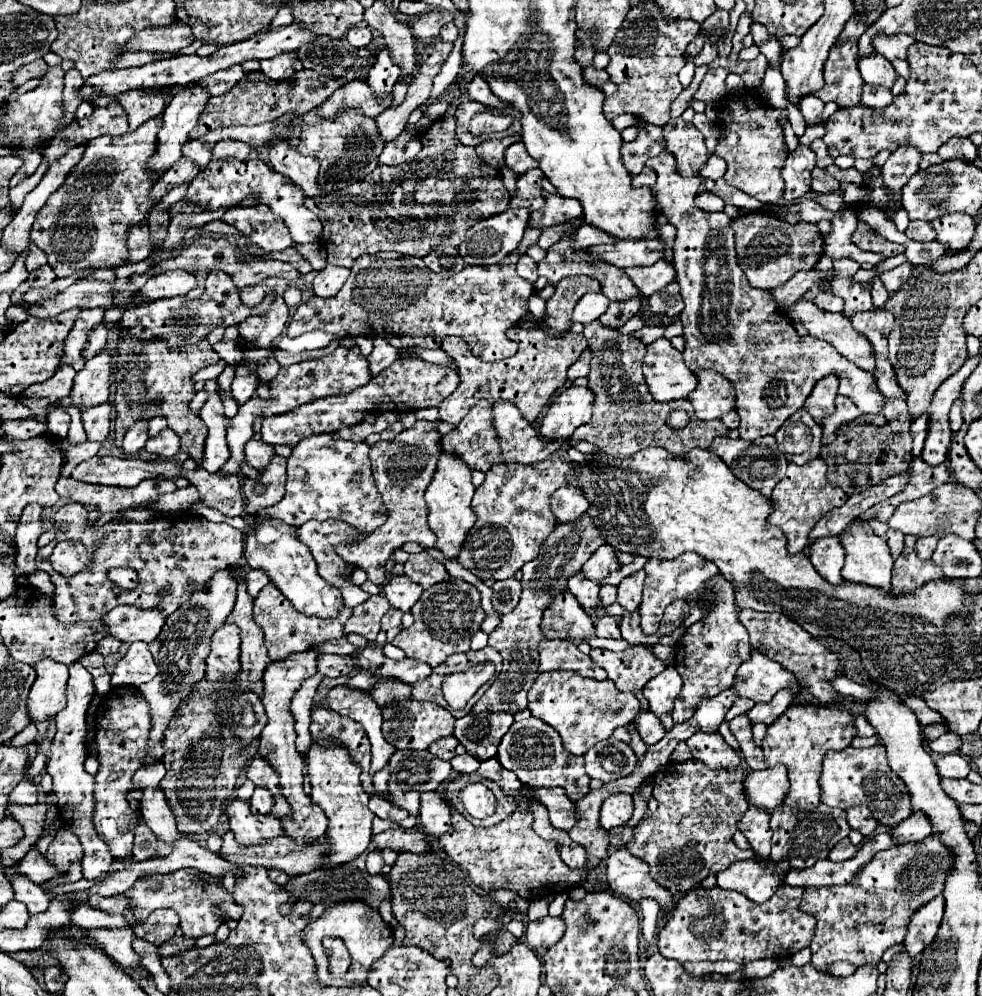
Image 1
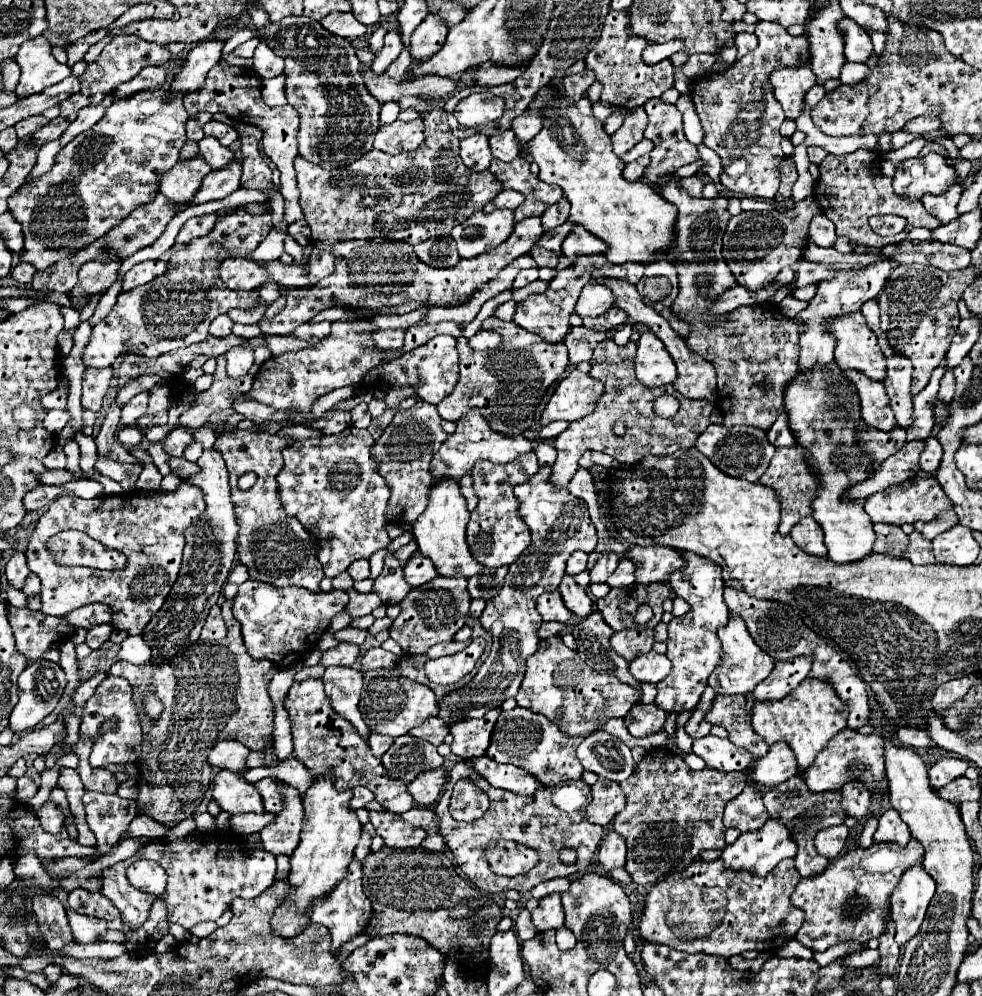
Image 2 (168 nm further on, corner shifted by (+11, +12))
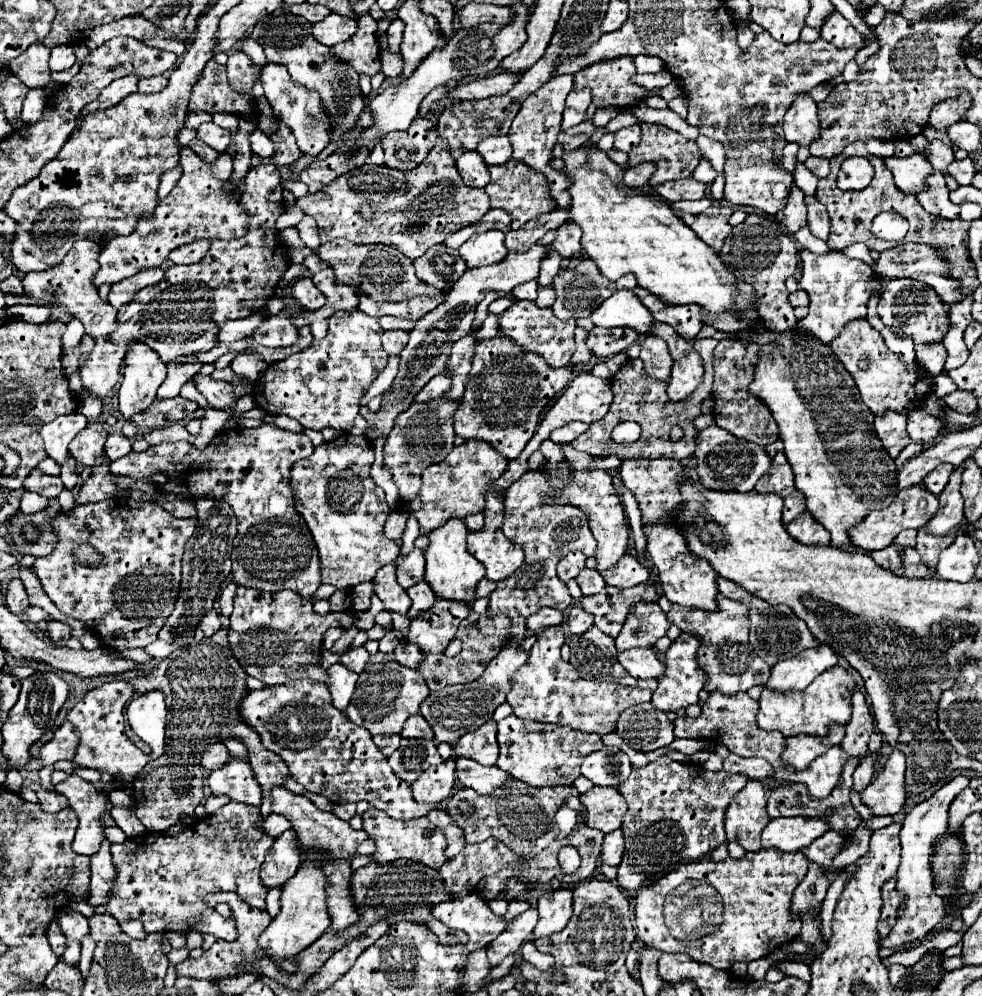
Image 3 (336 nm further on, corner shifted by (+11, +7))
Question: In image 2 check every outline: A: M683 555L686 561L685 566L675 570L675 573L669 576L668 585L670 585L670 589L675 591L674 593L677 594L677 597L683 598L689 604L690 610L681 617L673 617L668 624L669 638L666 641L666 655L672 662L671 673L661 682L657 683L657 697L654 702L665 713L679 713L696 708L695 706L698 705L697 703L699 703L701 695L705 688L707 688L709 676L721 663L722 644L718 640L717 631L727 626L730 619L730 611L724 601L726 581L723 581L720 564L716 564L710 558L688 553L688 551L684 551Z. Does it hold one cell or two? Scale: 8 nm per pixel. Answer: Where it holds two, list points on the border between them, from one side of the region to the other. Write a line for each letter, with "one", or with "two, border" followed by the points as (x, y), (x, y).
A: one

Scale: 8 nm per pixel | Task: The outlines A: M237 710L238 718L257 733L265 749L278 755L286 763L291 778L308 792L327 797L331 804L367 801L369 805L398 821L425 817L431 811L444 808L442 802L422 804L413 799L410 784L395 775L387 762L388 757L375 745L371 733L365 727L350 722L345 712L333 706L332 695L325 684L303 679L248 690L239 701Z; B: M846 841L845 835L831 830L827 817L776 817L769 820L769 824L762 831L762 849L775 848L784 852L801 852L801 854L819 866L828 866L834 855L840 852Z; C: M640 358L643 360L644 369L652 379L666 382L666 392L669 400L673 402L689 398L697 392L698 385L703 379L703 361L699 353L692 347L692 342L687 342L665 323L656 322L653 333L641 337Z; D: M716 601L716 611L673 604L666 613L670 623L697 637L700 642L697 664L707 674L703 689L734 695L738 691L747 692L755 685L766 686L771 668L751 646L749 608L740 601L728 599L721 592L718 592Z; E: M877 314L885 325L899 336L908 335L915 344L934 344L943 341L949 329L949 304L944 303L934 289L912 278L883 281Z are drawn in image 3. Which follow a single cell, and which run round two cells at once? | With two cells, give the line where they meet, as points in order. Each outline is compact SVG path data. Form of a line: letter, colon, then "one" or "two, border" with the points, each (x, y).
A: one
B: two, border (830, 830), (815, 838), (800, 851)
C: two, border (652, 335), (658, 336), (666, 343), (672, 361), (670, 374), (666, 381)
D: one
E: one

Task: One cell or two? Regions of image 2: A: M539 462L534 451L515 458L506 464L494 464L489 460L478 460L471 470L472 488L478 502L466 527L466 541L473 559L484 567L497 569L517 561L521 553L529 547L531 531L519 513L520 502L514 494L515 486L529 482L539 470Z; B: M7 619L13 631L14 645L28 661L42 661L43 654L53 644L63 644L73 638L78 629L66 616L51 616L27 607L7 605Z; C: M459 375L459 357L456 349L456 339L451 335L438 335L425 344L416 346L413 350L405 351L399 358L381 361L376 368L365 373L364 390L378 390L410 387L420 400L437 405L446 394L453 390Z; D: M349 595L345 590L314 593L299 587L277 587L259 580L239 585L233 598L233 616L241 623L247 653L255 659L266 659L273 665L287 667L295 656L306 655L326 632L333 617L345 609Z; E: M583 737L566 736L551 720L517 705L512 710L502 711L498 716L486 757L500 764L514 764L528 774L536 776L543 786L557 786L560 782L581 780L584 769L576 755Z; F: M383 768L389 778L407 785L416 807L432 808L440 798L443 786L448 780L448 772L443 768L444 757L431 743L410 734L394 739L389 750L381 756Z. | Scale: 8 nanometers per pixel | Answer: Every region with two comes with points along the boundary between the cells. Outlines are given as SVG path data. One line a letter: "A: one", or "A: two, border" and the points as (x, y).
A: one
B: one
C: one
D: one
E: one
F: two, border (442, 767), (421, 771), (407, 785)

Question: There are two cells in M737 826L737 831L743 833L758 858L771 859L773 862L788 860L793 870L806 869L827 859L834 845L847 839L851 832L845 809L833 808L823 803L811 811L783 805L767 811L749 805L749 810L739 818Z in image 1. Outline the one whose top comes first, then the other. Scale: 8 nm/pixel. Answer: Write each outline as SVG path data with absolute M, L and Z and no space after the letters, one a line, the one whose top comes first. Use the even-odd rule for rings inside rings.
M823 803L811 811L780 805L771 810L769 824L773 831L769 859L773 862L788 860L793 870L806 869L820 860L827 859L834 845L840 840L847 839L851 832L845 809L833 808Z
M749 805L749 810L739 818L737 831L750 843L758 858L769 859L773 831L770 827L771 811Z

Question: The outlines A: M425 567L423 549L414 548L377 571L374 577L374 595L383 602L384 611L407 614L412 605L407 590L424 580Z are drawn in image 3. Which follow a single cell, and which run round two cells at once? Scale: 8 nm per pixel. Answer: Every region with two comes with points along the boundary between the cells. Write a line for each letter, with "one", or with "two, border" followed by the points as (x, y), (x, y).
A: two, border (394, 563), (393, 573), (395, 579), (406, 590)

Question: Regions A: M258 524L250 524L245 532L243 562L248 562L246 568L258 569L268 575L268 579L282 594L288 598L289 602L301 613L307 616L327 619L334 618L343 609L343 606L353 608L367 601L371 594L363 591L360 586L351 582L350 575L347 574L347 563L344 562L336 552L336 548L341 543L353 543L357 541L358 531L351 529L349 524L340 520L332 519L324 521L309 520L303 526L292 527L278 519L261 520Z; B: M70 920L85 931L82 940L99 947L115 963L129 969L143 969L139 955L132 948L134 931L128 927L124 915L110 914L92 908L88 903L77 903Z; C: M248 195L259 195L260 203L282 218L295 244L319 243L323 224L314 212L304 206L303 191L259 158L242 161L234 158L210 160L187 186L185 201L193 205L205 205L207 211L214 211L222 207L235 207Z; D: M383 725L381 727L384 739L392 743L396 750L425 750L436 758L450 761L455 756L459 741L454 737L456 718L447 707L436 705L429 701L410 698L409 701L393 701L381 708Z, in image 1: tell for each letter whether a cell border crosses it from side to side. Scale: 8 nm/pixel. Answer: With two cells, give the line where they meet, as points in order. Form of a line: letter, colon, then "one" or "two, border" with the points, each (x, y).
A: two, border (298, 528), (296, 536), (311, 553), (318, 573), (339, 590), (343, 605)
B: two, border (128, 928), (93, 928), (85, 931)
C: one
D: two, border (453, 735), (436, 739), (427, 749)

